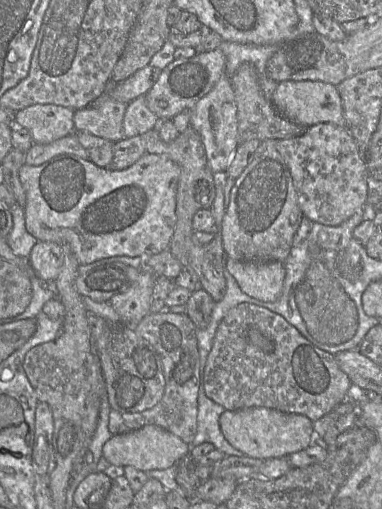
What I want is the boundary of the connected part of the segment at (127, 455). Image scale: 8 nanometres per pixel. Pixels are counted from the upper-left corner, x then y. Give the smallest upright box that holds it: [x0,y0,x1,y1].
[102,425,189,471]

